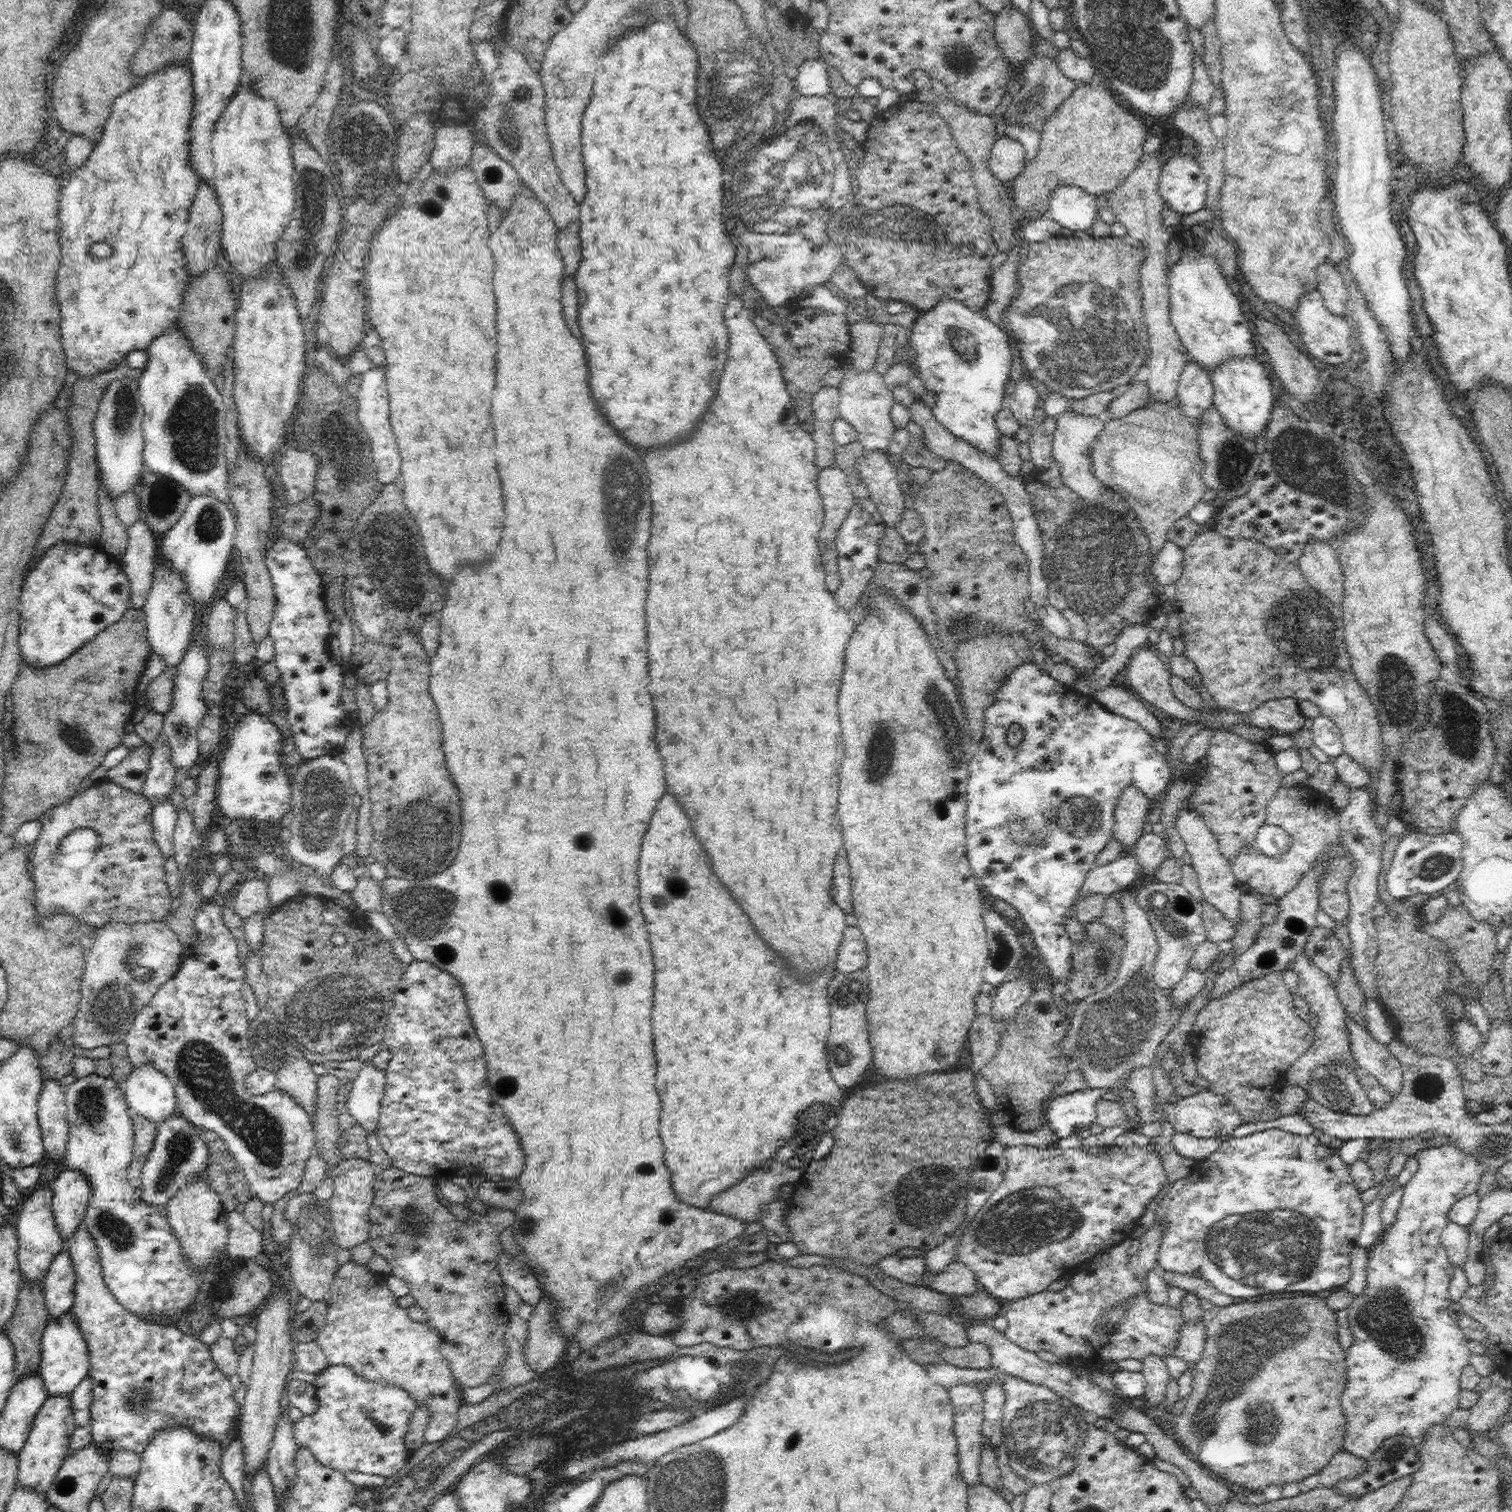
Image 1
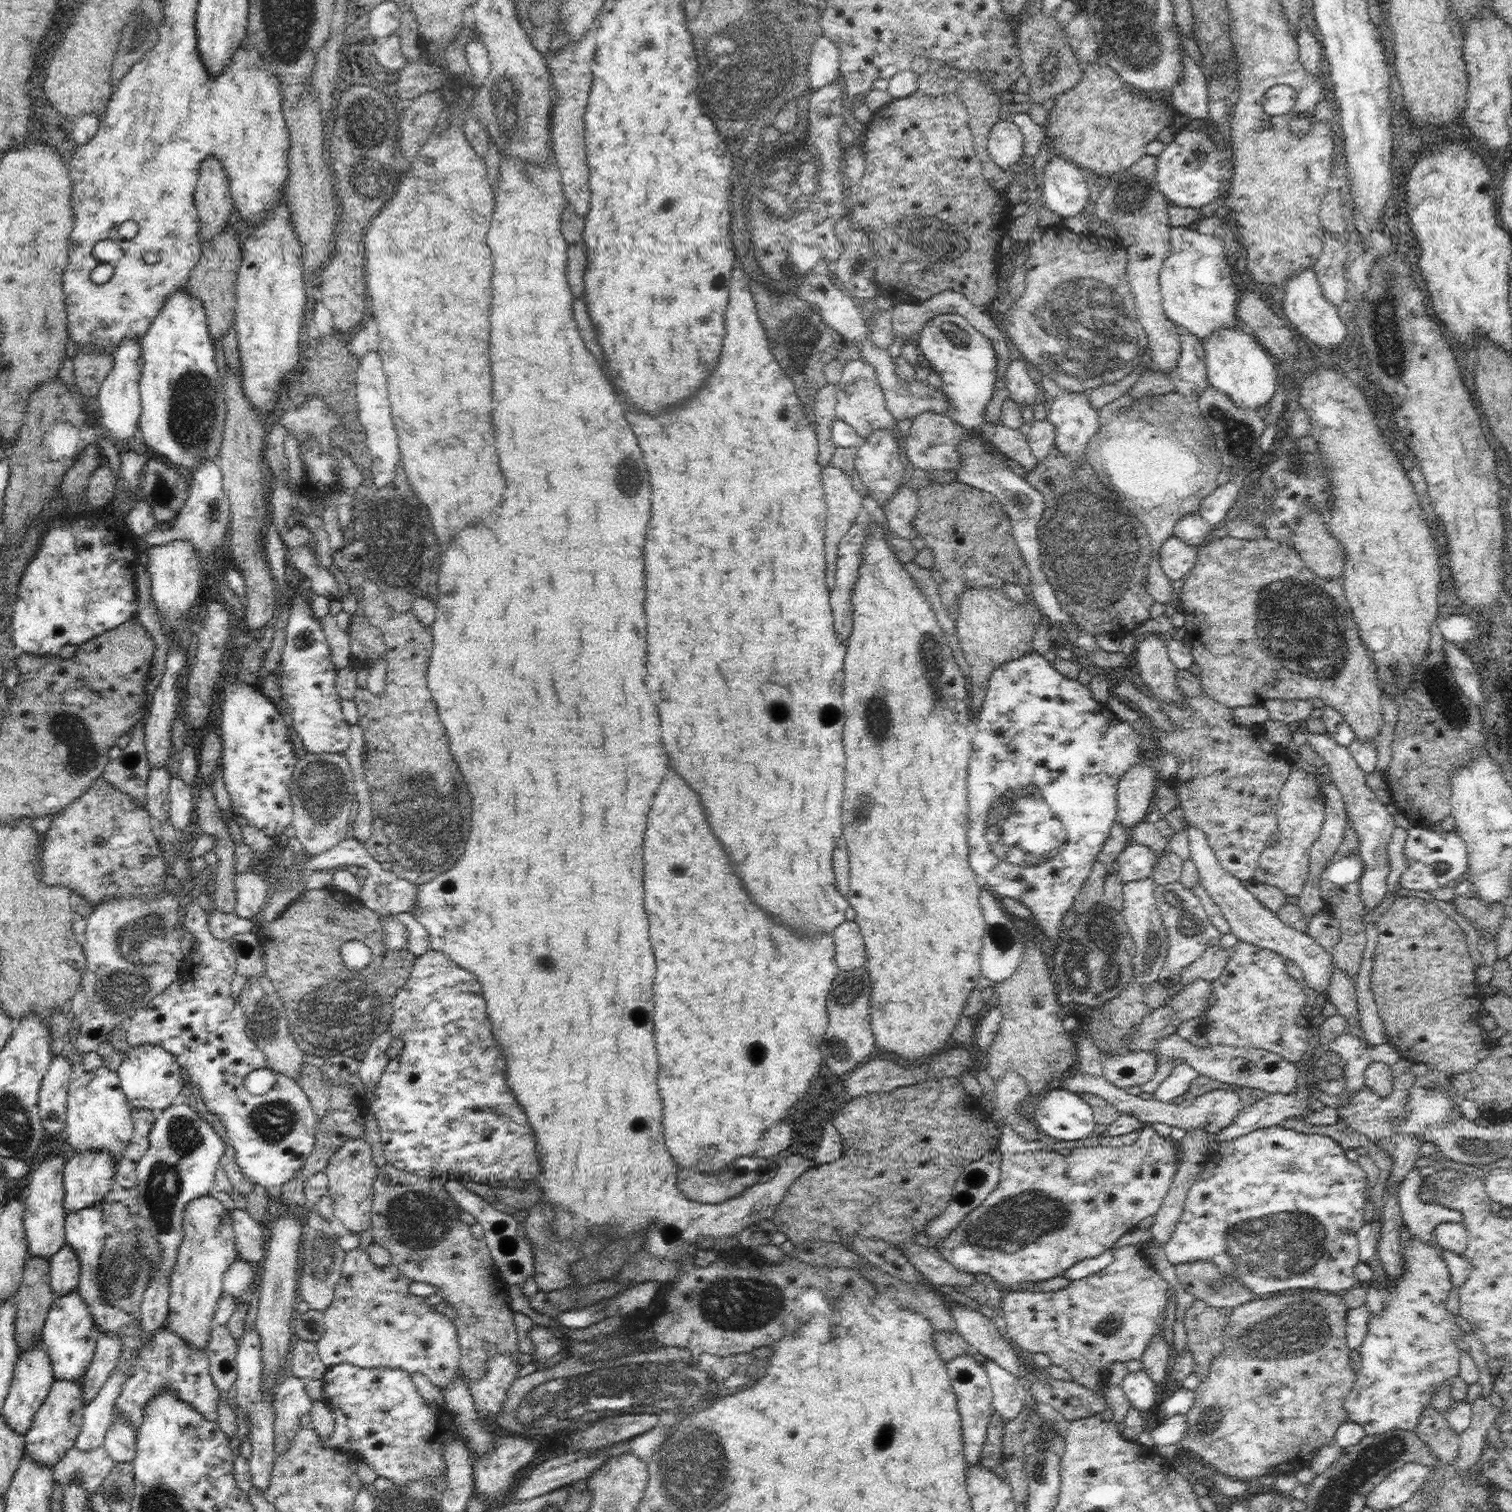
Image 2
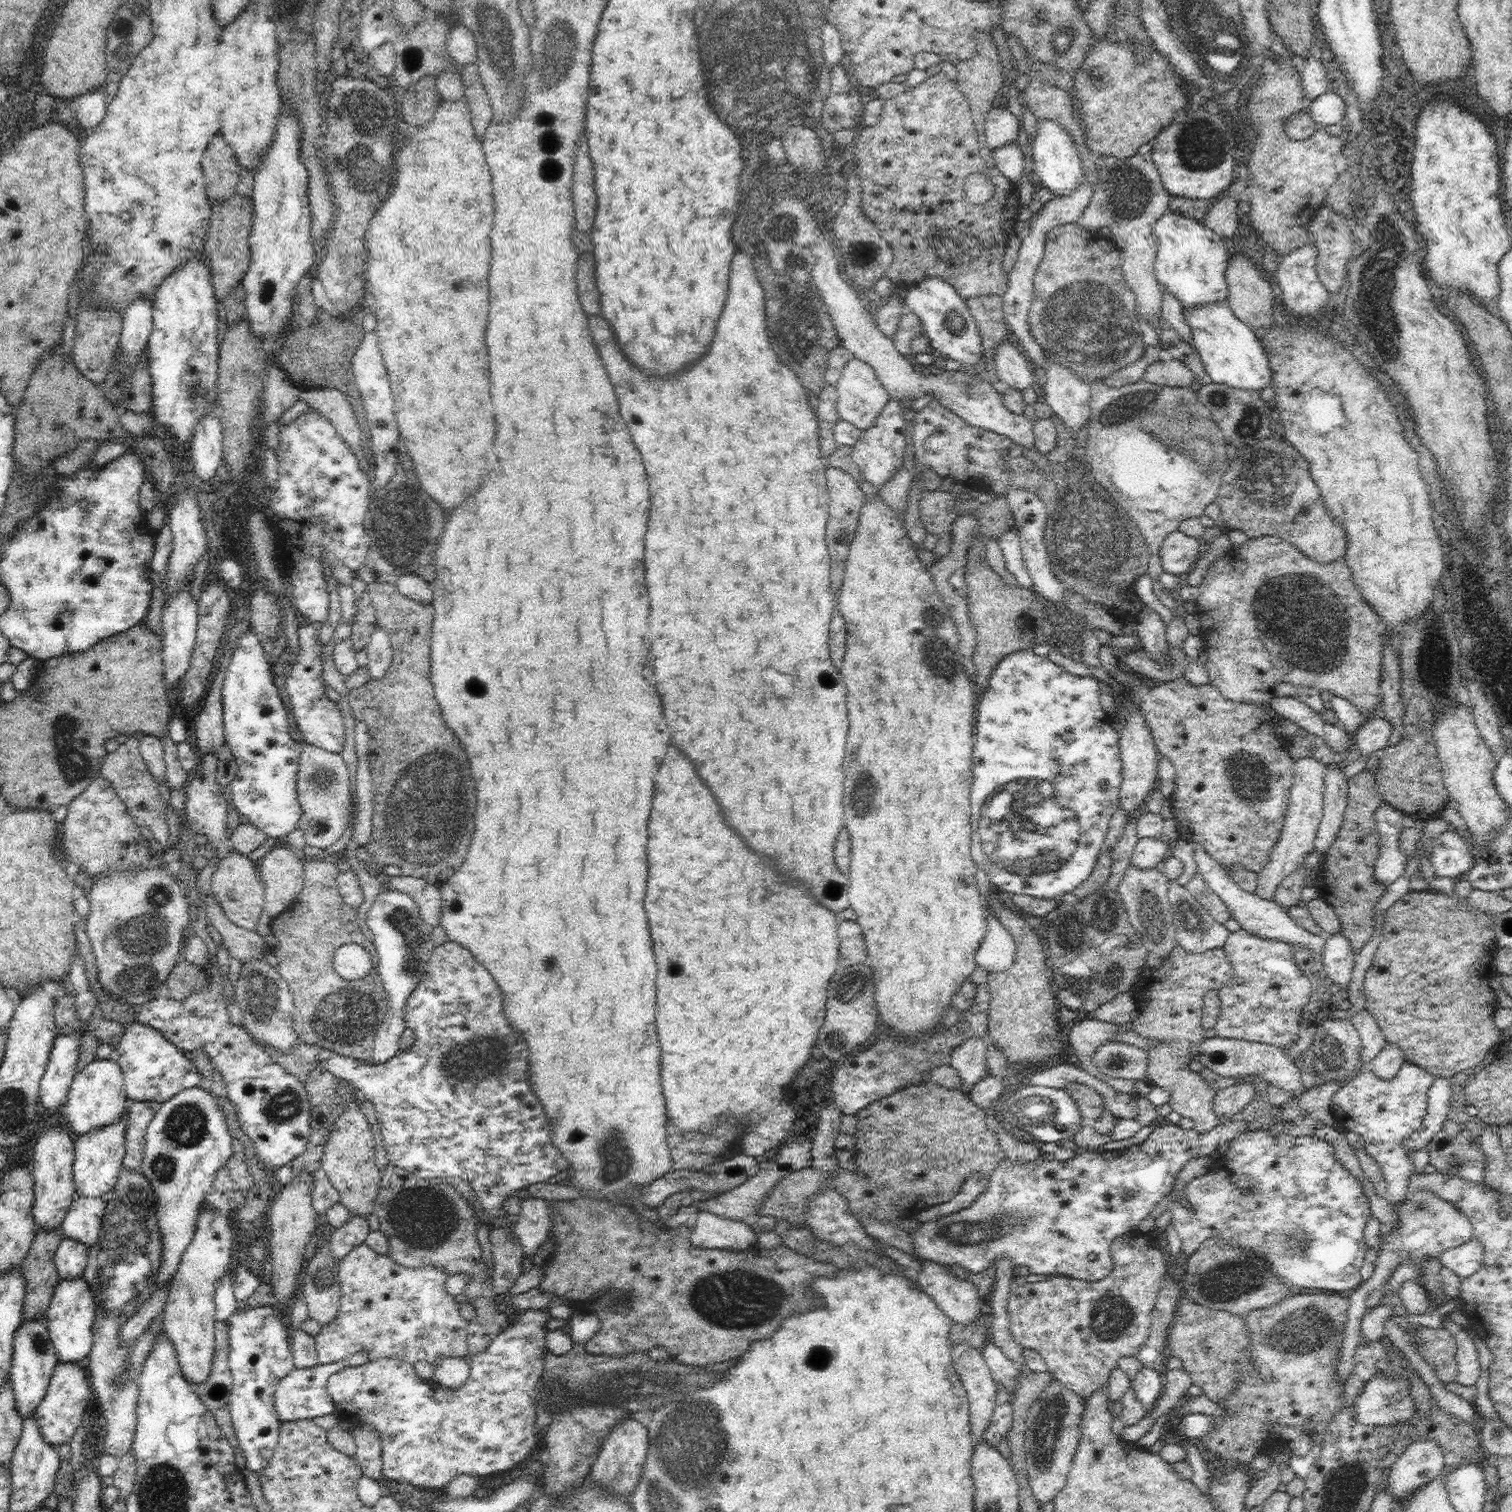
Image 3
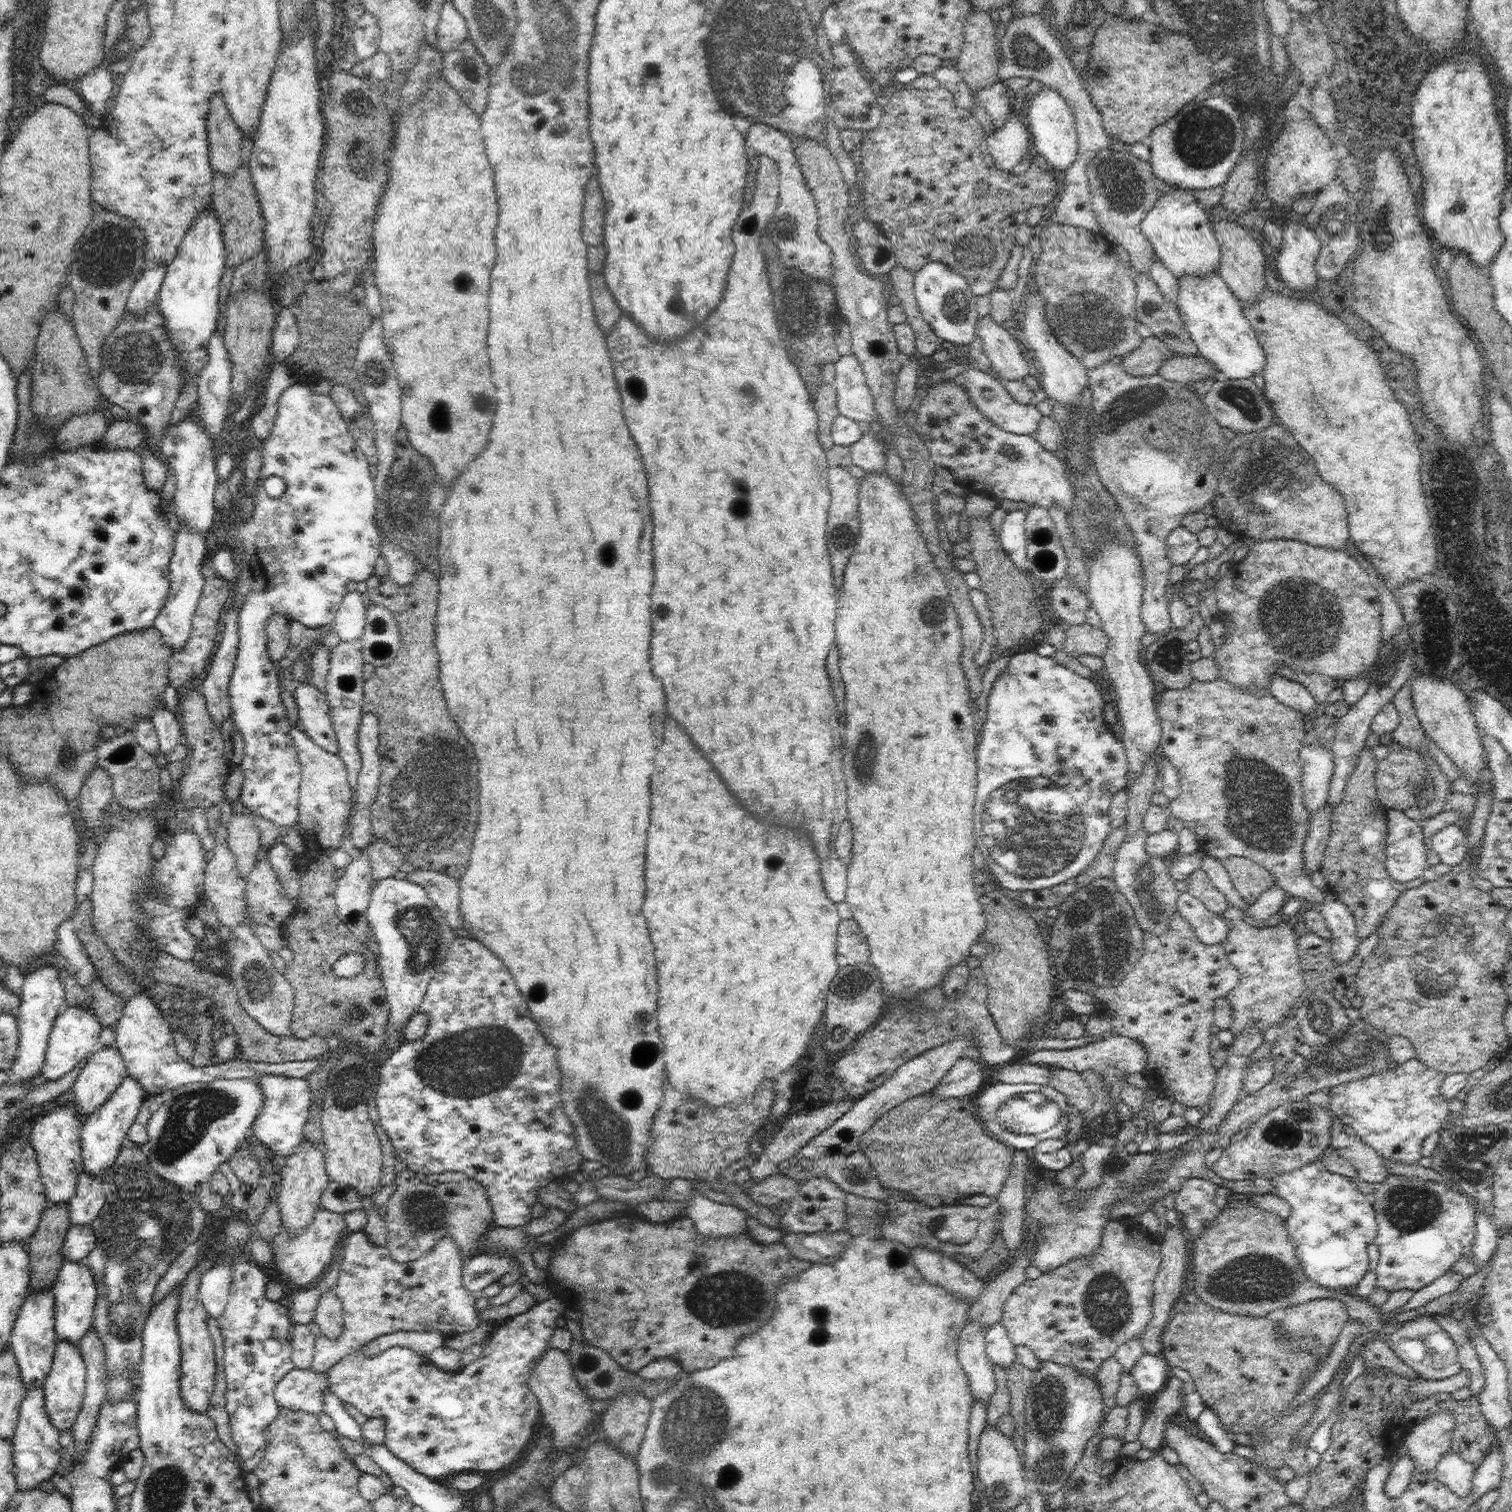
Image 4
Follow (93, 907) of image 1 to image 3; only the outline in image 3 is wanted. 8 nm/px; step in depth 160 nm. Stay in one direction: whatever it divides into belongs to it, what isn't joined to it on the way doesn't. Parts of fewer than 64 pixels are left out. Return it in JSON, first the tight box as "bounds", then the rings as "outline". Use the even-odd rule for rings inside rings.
{"bounds":[59,776,155,880],"outline":[[[98,776],[86,787],[82,794],[74,798],[69,804],[63,824],[64,832],[60,832],[59,848],[64,846],[65,863],[72,862],[72,864],[76,864],[80,871],[86,872],[93,880],[97,880],[113,868],[118,870],[139,868],[139,866],[146,868],[152,864],[155,851],[150,848],[150,843],[138,829],[139,824],[127,813],[126,805],[120,800],[116,789],[107,778]]]}

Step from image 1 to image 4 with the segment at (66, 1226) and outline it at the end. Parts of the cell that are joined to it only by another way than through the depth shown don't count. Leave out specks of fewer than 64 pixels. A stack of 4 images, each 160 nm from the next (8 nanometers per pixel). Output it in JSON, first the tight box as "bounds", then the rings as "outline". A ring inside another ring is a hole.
{"bounds":[81,1074,148,1179],"outline":[[[129,1074],[124,1077],[122,1084],[110,1096],[104,1105],[98,1107],[90,1116],[83,1118],[81,1130],[81,1151],[83,1170],[96,1178],[104,1179],[106,1170],[115,1163],[120,1154],[121,1147],[130,1130],[142,1102],[148,1094],[143,1090],[140,1083]]]}

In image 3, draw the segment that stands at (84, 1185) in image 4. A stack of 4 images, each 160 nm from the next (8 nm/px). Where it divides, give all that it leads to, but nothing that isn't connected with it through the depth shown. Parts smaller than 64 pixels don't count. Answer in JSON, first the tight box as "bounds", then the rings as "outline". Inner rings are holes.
{"bounds":[60,1195,106,1248],"outline":[[[76,1195],[60,1226],[64,1236],[84,1243],[88,1248],[94,1247],[102,1228],[105,1206],[106,1201],[101,1197]]]}

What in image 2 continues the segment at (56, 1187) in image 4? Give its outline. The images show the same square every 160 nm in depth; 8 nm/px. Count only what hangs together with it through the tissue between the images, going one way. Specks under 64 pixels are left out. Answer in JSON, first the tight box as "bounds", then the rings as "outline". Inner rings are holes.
{"bounds":[23,1155,65,1259],"outline":[[[48,1155],[46,1159],[36,1170],[30,1171],[27,1176],[28,1185],[26,1203],[23,1214],[23,1225],[28,1239],[28,1250],[31,1256],[41,1256],[49,1259],[53,1254],[56,1254],[64,1245],[65,1242],[65,1210],[63,1200],[65,1190],[63,1187],[63,1170],[64,1159],[60,1155]]]}

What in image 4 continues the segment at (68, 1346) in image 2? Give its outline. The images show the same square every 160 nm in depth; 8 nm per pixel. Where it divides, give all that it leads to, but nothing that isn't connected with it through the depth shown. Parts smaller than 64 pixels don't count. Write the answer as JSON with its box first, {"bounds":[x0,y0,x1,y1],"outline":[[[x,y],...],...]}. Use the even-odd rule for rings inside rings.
{"bounds":[51,1260,97,1346],"outline":[[[65,1260],[51,1288],[54,1293],[55,1331],[57,1336],[79,1346],[82,1337],[93,1326],[97,1288],[92,1271],[86,1262]]]}

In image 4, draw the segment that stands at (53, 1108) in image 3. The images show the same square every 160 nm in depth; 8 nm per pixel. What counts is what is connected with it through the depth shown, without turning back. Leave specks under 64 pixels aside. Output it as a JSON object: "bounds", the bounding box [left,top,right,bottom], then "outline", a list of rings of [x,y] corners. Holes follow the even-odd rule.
{"bounds":[41,1006,102,1080],"outline":[[[65,1006],[58,1014],[49,1036],[45,1063],[41,1074],[46,1080],[58,1080],[67,1075],[82,1060],[86,1059],[98,1046],[102,1025],[96,1020],[93,1008],[86,1006]]]}

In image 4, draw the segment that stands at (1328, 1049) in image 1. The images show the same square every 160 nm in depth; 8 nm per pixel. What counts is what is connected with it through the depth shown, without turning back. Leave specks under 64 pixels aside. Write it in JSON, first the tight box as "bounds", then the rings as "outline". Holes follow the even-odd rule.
{"bounds":[1201,854,1250,913],"outline":[[[1204,854],[1201,860],[1201,868],[1206,871],[1211,883],[1220,891],[1225,894],[1229,904],[1239,908],[1242,913],[1249,909],[1250,903],[1247,903],[1236,890],[1228,871],[1219,859],[1212,855]]]}

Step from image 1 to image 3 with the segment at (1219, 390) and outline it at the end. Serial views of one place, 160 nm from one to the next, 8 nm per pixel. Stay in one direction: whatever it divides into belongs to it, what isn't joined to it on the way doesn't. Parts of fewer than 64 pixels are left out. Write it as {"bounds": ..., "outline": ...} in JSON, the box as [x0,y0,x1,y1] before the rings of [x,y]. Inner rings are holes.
{"bounds":[1183,300,1273,391],"outline":[[[1219,300],[1189,308],[1183,313],[1191,326],[1193,346],[1201,358],[1209,380],[1216,384],[1227,384],[1232,388],[1261,391],[1273,376],[1267,352],[1255,330],[1242,322],[1229,305],[1229,300]]]}

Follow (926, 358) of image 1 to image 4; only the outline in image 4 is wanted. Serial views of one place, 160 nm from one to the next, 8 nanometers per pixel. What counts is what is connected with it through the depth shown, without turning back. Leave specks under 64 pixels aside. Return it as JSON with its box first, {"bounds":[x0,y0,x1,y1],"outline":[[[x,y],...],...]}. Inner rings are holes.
{"bounds":[913,262,978,349],"outline":[[[929,262],[913,275],[913,293],[924,320],[953,349],[971,344],[977,338],[978,311],[976,295],[962,275],[950,270],[943,262]]]}

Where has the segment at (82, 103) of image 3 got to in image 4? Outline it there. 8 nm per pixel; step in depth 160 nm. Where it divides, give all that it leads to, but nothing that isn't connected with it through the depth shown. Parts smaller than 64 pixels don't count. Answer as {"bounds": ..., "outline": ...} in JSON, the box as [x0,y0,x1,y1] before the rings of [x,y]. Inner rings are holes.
{"bounds":[72,63,114,117],"outline":[[[104,63],[87,72],[72,87],[81,95],[87,108],[100,117],[106,112],[108,98],[112,98],[114,94],[114,85],[113,72],[108,69],[108,64]]]}

